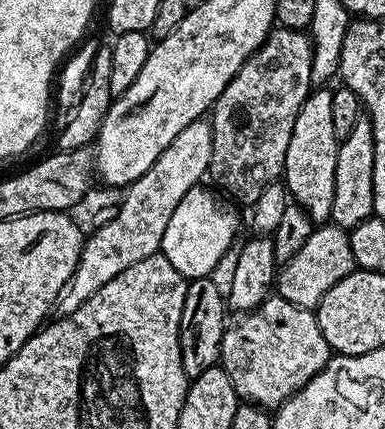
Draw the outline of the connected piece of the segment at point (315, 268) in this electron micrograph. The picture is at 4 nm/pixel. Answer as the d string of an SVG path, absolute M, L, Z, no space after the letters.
M327 221L315 226L312 237L304 241L300 253L296 253L292 261L281 264L276 280L277 298L297 307L317 308L324 293L328 293L336 281L344 281L344 277L348 277L355 269L349 230Z

